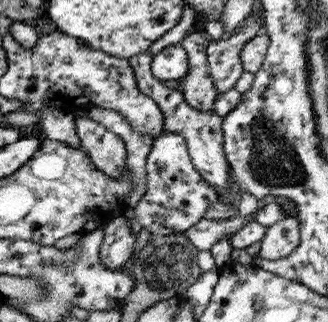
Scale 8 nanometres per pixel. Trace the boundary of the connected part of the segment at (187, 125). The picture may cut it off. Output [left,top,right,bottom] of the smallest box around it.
[129,53,237,188]

